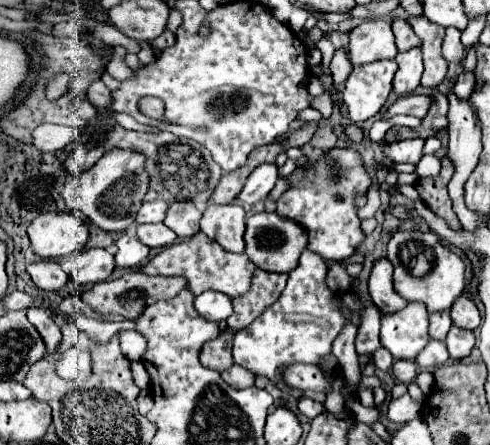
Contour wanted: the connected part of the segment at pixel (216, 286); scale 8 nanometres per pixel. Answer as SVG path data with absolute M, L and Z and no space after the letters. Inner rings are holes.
M198 231L190 239L184 239L180 243L166 247L164 251L160 251L146 265L142 265L140 271L142 269L146 275L182 275L188 281L186 289L192 291L194 295L214 289L214 291L220 291L220 293L234 299L234 297L240 297L248 291L250 281L252 281L252 271L256 269L256 265L244 253L242 255L228 253L214 239L208 239L208 235Z

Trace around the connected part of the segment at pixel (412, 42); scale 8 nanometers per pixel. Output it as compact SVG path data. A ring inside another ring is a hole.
M398 19L392 23L392 31L394 31L394 39L396 39L396 47L400 53L404 51L410 51L412 47L418 47L420 45L420 39L414 35L412 27L404 21L404 19Z

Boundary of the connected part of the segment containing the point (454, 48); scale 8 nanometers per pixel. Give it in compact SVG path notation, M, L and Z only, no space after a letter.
M454 27L446 29L442 53L448 61L462 61L464 59L464 47L460 43L460 31L458 29L454 29Z

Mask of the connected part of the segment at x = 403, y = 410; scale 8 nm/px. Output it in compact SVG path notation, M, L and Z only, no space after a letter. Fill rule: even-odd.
M406 393L400 399L392 399L390 401L390 405L388 405L388 419L394 421L394 423L398 423L398 425L404 425L410 419L420 417L420 407L424 407L424 399L416 401L416 399L412 399Z

